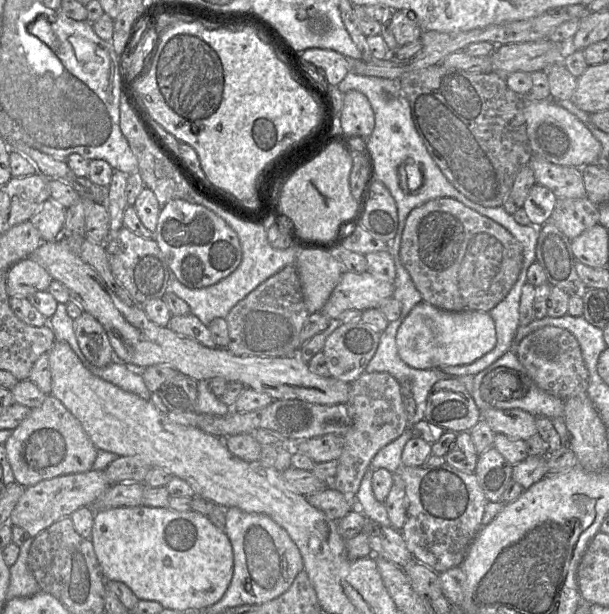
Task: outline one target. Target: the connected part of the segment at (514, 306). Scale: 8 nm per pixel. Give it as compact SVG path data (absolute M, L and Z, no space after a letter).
M521 270L521 277L517 282L516 288L514 284L507 296L488 312L494 321L496 331L496 345L491 351L470 364L445 366L438 369L455 377L474 376L510 350L519 327L520 297L522 287L526 282L527 270Z

